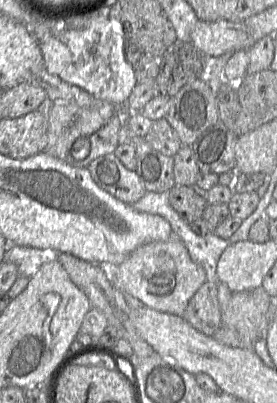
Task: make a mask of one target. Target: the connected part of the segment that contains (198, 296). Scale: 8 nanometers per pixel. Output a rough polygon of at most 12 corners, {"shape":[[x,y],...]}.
{"shape":[[206,281],[182,318],[213,336],[221,324],[217,283]]}

